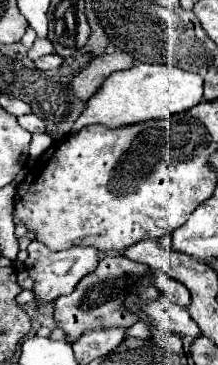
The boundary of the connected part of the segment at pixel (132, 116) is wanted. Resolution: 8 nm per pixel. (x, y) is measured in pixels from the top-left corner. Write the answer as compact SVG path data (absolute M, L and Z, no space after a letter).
M136 63L126 71L108 75L98 91L88 99L86 109L78 117L74 131L86 125L104 125L108 129L136 125L154 119L168 119L174 113L182 113L202 103L202 77L166 63Z

